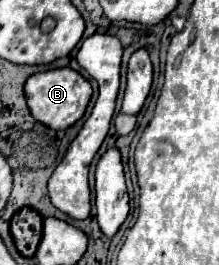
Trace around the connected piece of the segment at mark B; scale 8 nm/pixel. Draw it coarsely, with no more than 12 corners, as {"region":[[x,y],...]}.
{"region":[[72,68],[32,74],[28,108],[66,130],[84,116],[92,86]]}

